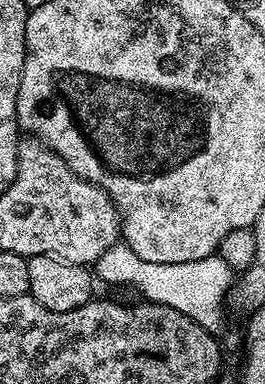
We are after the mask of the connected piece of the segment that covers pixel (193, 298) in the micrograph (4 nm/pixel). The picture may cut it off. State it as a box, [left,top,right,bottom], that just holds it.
[93,243,233,334]

